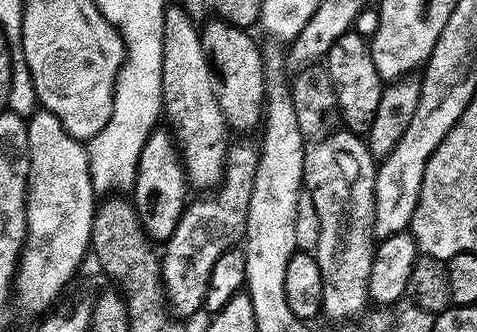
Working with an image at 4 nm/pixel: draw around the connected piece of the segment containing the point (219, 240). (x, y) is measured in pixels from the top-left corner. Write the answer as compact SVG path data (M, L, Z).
M238 143L229 148L226 153L226 163L222 169L222 182L213 188L203 199L187 202L186 210L182 212L180 221L172 233L172 237L165 240L161 248L162 260L162 290L166 293L167 304L175 316L194 315L203 310L208 293L208 277L212 277L212 265L229 247L237 247L243 242L246 233L246 214L248 201L252 195L252 181L256 177L258 165L258 147L250 143Z

